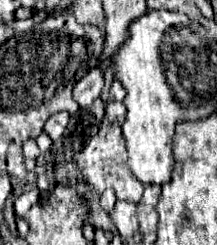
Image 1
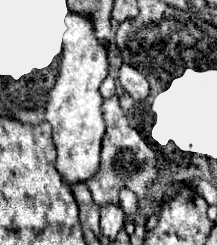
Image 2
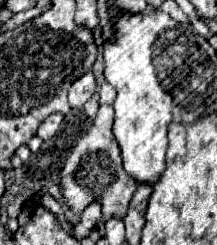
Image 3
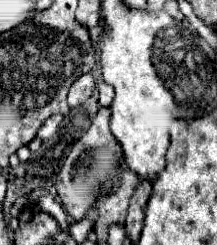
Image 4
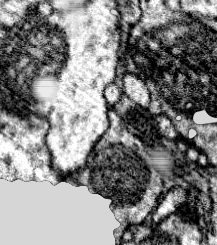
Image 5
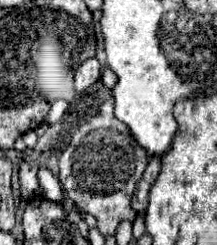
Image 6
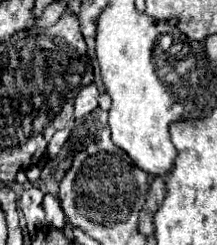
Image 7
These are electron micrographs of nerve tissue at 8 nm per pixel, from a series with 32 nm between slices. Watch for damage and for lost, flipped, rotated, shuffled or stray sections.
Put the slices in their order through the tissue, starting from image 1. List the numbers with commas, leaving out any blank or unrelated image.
1, 2, 3, 4, 5, 6, 7

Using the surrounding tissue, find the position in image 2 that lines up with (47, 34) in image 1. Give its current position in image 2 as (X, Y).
(169, 25)

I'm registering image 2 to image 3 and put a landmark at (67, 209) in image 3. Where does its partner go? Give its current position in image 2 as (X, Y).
(156, 200)

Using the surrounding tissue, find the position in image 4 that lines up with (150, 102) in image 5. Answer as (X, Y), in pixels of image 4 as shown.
(66, 102)

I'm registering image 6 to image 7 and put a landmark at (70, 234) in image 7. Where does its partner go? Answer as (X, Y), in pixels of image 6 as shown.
(65, 207)

